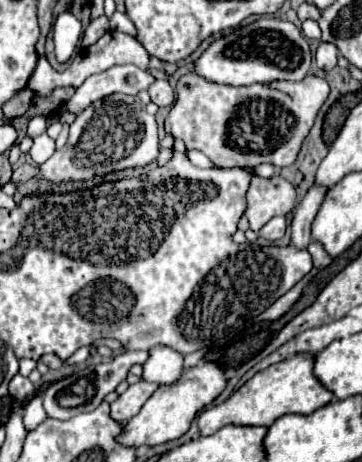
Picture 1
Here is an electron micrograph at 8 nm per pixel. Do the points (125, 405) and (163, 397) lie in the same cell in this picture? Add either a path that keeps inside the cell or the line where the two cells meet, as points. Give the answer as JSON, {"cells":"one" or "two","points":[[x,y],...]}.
{"cells":"two","points":[[123,424],[129,422],[139,413],[147,399],[160,386]]}

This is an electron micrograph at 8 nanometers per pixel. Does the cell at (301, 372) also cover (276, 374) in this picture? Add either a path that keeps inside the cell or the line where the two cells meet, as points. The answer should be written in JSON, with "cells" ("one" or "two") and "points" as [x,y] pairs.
{"cells":"one","points":[[288,371]]}

